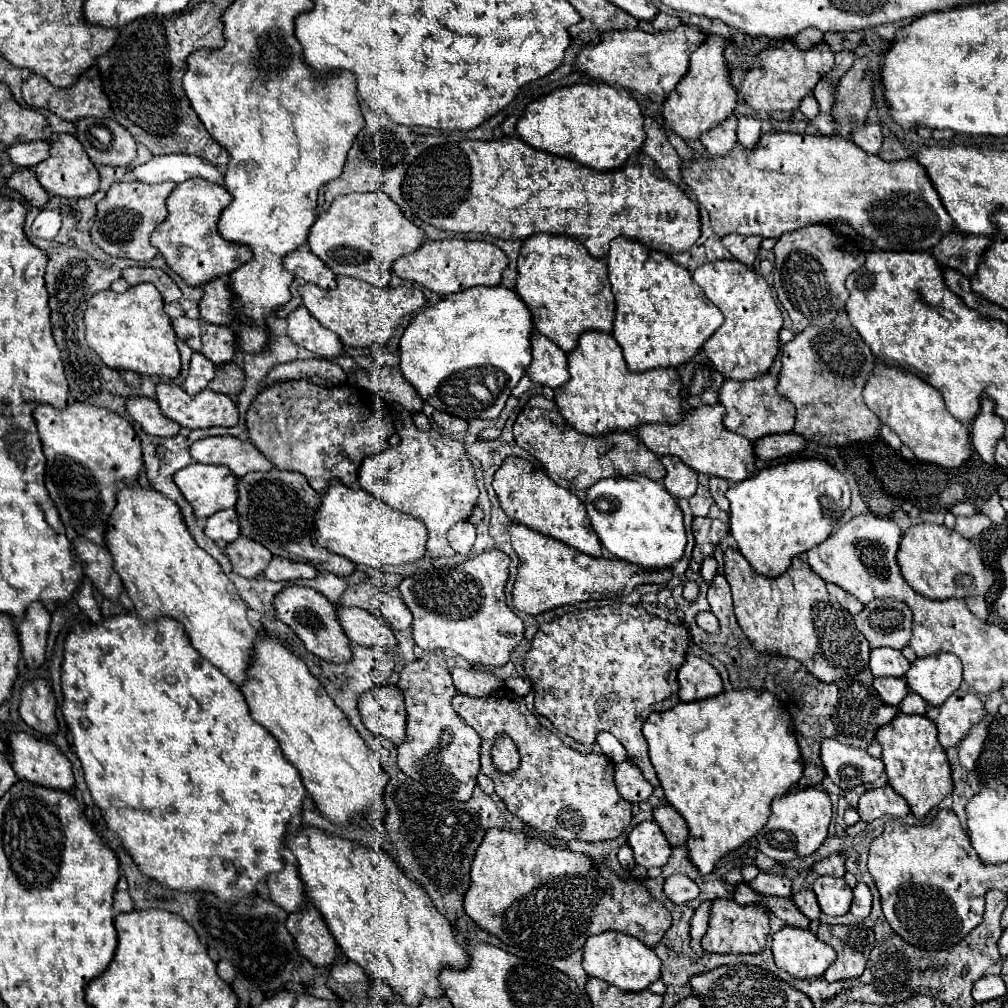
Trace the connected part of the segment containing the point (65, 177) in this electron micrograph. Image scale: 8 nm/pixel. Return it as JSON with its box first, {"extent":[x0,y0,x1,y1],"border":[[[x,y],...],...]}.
{"extent":[36,134,100,198],"border":[[[60,134],[52,140],[52,152],[48,160],[40,162],[36,168],[38,182],[44,186],[44,190],[50,196],[66,196],[66,198],[80,198],[80,196],[92,196],[100,186],[100,176],[88,154],[84,152],[82,144],[76,140],[76,136]]]}

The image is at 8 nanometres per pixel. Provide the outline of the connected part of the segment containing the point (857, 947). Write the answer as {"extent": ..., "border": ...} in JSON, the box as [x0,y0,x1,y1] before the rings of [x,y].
{"extent":[818,922,866,982],"border":[[[864,922],[852,926],[828,926],[820,924],[818,934],[822,942],[832,946],[838,954],[836,962],[826,970],[824,978],[828,982],[838,982],[844,978],[856,978],[866,968],[866,928]]]}

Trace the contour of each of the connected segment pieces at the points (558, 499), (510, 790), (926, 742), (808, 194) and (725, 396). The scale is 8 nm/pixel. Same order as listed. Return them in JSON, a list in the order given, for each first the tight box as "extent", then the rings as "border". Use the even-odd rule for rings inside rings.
[{"extent":[492,456,602,558],"border":[[[516,456],[506,458],[504,464],[494,474],[492,488],[496,490],[502,510],[514,524],[522,524],[592,558],[602,556],[596,534],[592,532],[590,526],[586,528],[588,516],[584,512],[584,504],[570,490],[560,488],[552,478],[546,476],[544,470],[536,468],[532,462]]]},{"extent":[452,688,632,842],"border":[[[500,688],[488,698],[456,694],[452,698],[452,708],[482,738],[482,772],[496,784],[496,794],[506,804],[508,812],[518,816],[524,824],[562,840],[584,842],[614,840],[630,824],[632,806],[618,794],[614,784],[614,762],[604,754],[582,754],[568,748],[536,720],[526,708],[524,698],[516,696],[510,688]],[[500,734],[508,734],[516,742],[526,768],[518,768],[512,774],[500,774],[492,766],[490,748]]]},{"extent":[876,712,952,818],"border":[[[898,712],[890,724],[878,728],[876,742],[882,746],[882,762],[886,766],[888,784],[908,802],[910,812],[916,818],[924,818],[952,792],[952,770],[944,748],[938,744],[938,730],[932,720]]]},{"extent":[682,132,952,252],"border":[[[774,132],[760,136],[760,142],[754,150],[744,150],[740,144],[728,156],[708,156],[696,154],[692,164],[682,166],[684,182],[690,186],[692,196],[704,206],[710,214],[712,230],[722,238],[726,234],[754,234],[762,238],[780,238],[786,232],[800,230],[808,224],[832,224],[834,220],[844,220],[856,232],[870,238],[880,250],[918,250],[930,252],[944,236],[952,230],[952,218],[946,212],[936,188],[932,186],[924,166],[916,160],[896,160],[884,162],[880,156],[864,152],[850,140],[836,136],[808,136],[808,134],[788,134]],[[898,206],[898,220],[888,220],[888,226],[878,224],[878,210]]]},{"extent":[720,372,796,442],"border":[[[770,372],[760,374],[756,380],[744,380],[744,382],[726,380],[720,388],[720,404],[726,408],[726,418],[724,418],[726,428],[752,442],[768,434],[792,432],[796,408],[792,406],[790,400],[786,400],[776,392],[776,384],[778,384],[778,378],[772,376]]]}]

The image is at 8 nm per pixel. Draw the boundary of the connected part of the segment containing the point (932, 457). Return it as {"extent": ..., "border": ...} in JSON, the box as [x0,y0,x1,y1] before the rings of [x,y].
{"extent":[862,362,970,468],"border":[[[878,362],[862,396],[866,406],[880,418],[882,424],[890,426],[900,436],[902,444],[908,446],[918,460],[942,468],[960,468],[970,458],[968,430],[948,412],[942,394],[920,380],[914,372],[890,368]]]}

